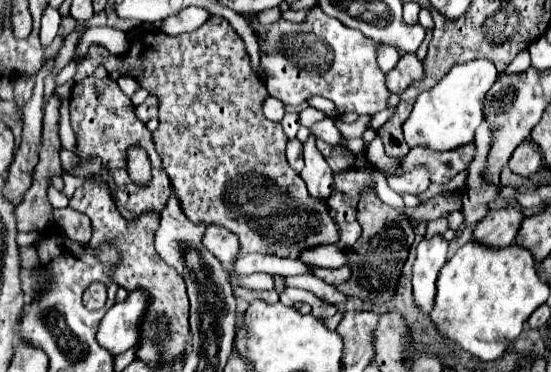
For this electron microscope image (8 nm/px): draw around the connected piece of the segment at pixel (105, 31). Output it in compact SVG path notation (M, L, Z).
M108 26L90 27L80 38L73 59L85 56L94 43L102 45L114 55L125 53L129 47L126 33Z

